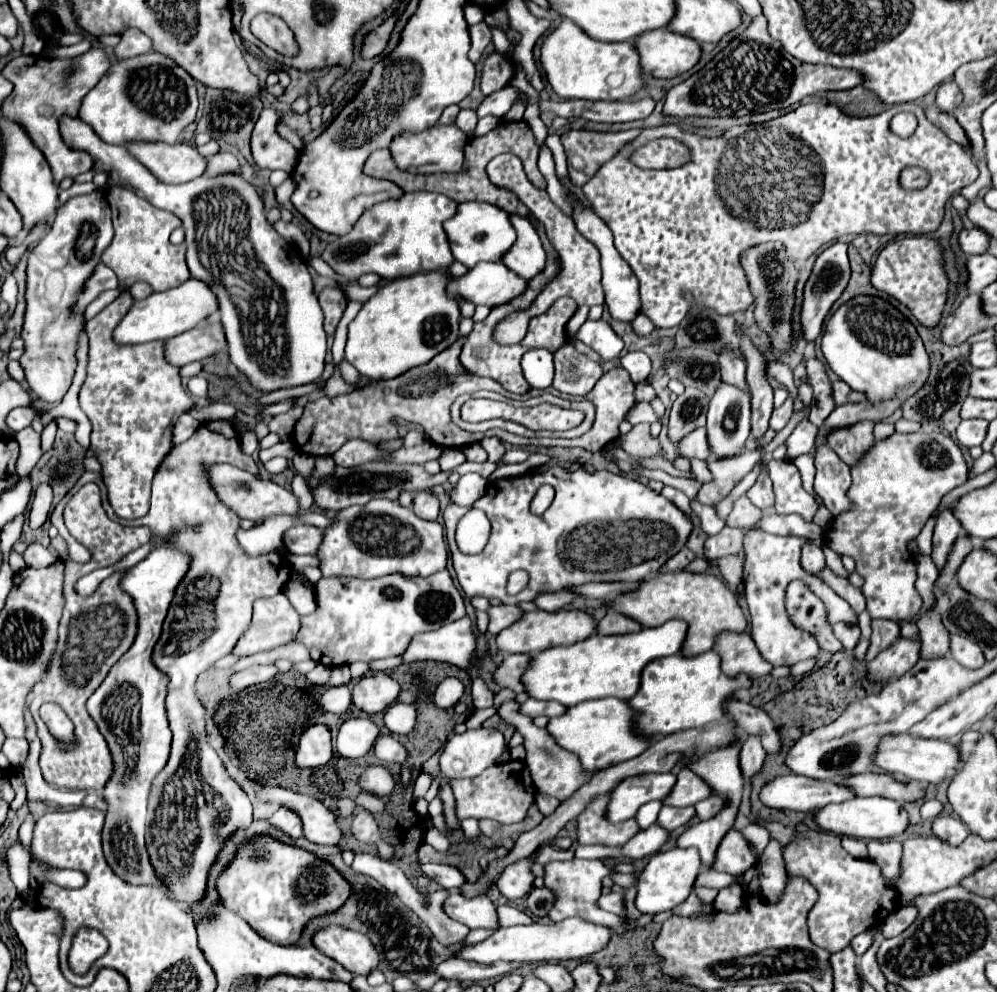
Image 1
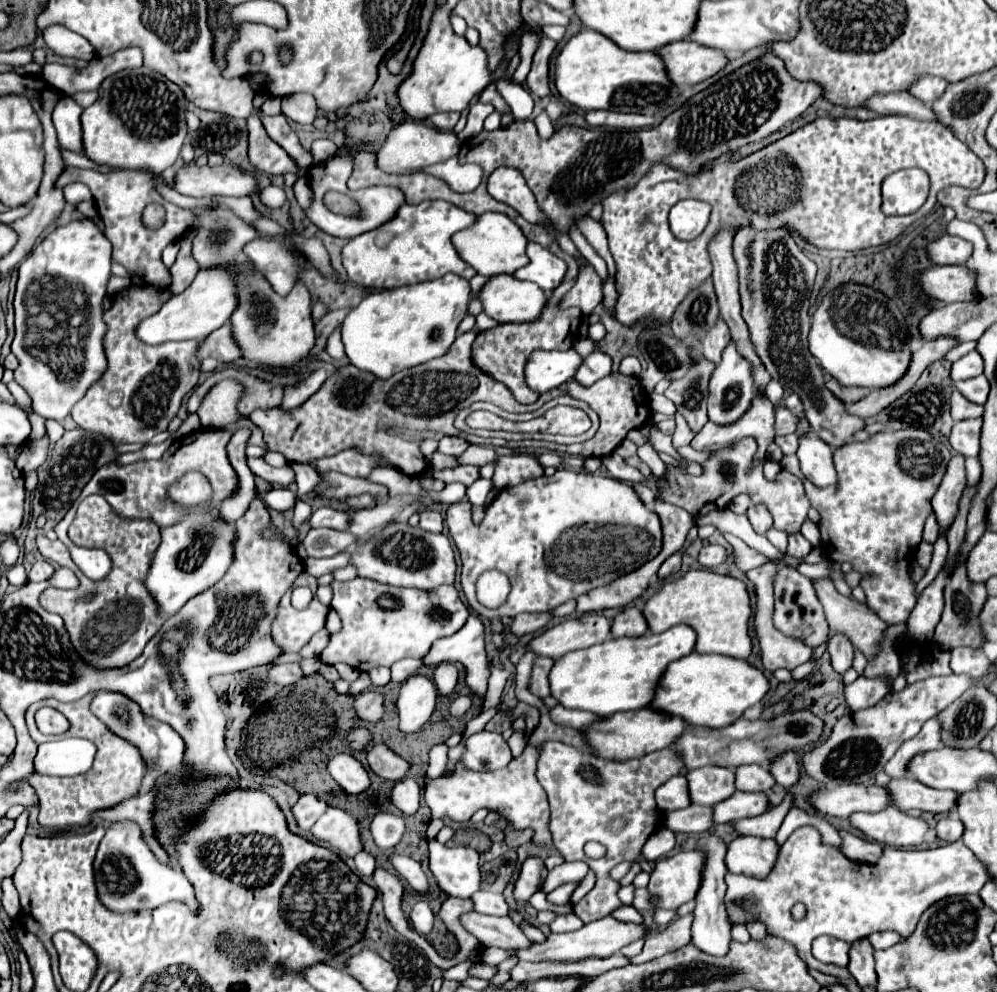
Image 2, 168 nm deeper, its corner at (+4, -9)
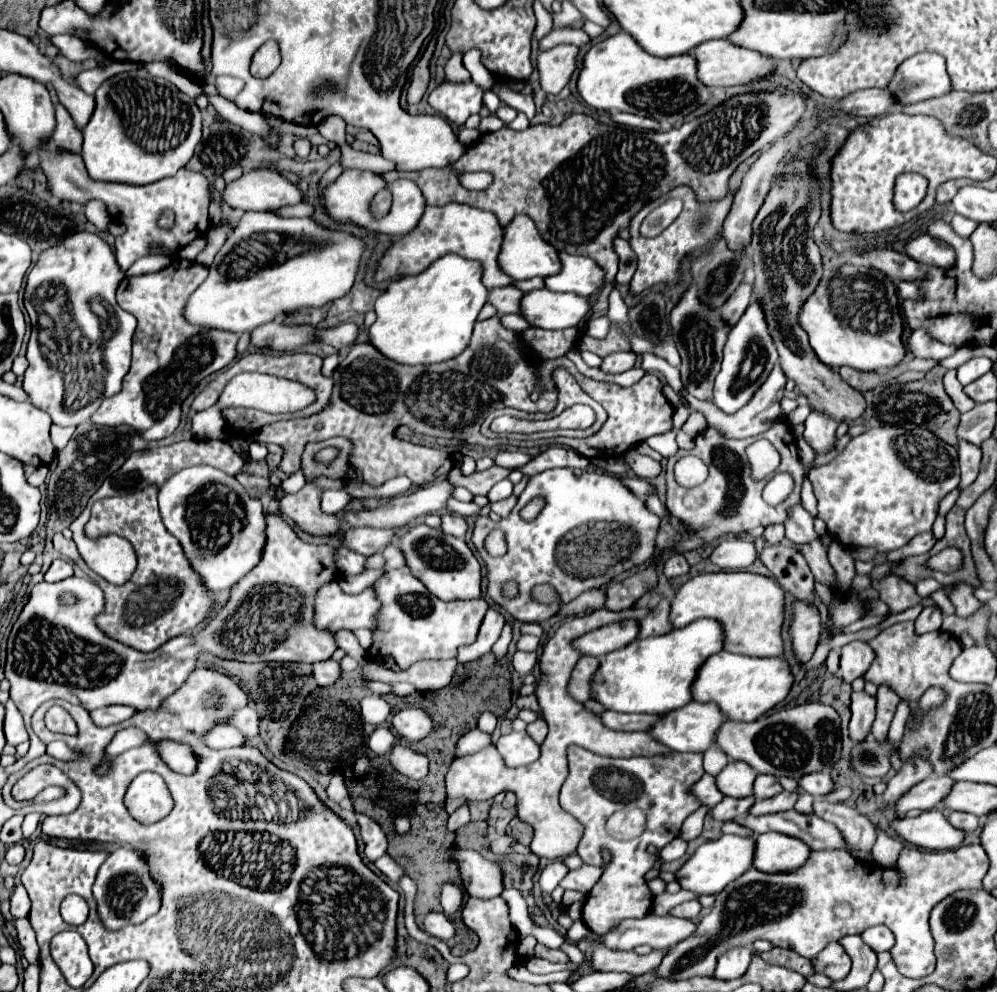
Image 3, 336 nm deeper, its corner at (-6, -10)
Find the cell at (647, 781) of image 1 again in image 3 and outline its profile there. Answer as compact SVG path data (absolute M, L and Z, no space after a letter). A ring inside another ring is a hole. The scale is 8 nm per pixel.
M703 774L703 778L691 790L701 800L703 806L715 806L725 798L715 784L715 776L711 776L711 774Z

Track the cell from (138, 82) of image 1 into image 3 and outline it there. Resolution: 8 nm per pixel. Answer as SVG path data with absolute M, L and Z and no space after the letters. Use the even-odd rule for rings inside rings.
M137 68L111 76L97 88L95 112L89 124L83 128L83 136L85 142L81 156L93 180L145 186L177 174L177 170L191 160L193 150L201 140L201 112L195 100L179 92L171 82L149 74L145 68Z

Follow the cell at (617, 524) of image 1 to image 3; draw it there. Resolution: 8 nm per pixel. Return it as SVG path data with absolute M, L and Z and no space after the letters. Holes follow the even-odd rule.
M555 468L555 470L545 470L537 476L533 476L527 482L527 488L519 496L517 506L513 508L509 518L503 518L499 522L493 522L489 516L477 516L475 530L473 530L473 544L477 546L481 558L487 564L488 586L487 592L499 606L503 606L515 620L521 622L545 622L551 616L555 616L563 604L569 604L575 600L579 594L583 594L589 588L601 586L605 582L611 582L615 576L621 572L629 570L631 566L643 564L645 560L651 558L655 550L655 536L659 530L659 516L647 510L645 502L639 500L631 490L627 490L619 478L605 474L601 470L585 470L581 478L575 478L575 474L567 468ZM535 496L541 496L545 500L543 510L539 516L531 522L521 520L519 512ZM503 528L505 538L507 538L507 552L499 558L489 556L485 550L485 538L491 530ZM505 582L517 582L519 592L515 598L505 598L501 587ZM537 584L551 584L555 590L561 594L561 604L539 604L531 600L531 588Z

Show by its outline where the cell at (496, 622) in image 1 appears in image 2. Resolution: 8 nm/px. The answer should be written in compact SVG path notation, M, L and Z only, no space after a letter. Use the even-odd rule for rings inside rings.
M519 613L517 617L511 619L507 629L511 631L511 635L523 637L523 635L529 635L529 633L543 629L549 621L551 621L549 613Z

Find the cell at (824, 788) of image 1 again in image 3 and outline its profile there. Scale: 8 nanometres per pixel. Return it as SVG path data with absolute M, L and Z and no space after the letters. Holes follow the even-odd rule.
M929 776L923 782L915 784L905 796L897 800L895 812L899 816L905 816L909 810L933 810L939 808L949 794L949 788L953 786L953 780L949 776Z

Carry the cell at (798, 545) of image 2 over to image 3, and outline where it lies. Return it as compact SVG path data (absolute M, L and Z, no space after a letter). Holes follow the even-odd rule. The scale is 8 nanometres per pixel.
M801 502L789 508L789 516L783 526L785 526L785 536L795 544L805 544L819 538L813 530L813 516L803 508Z

